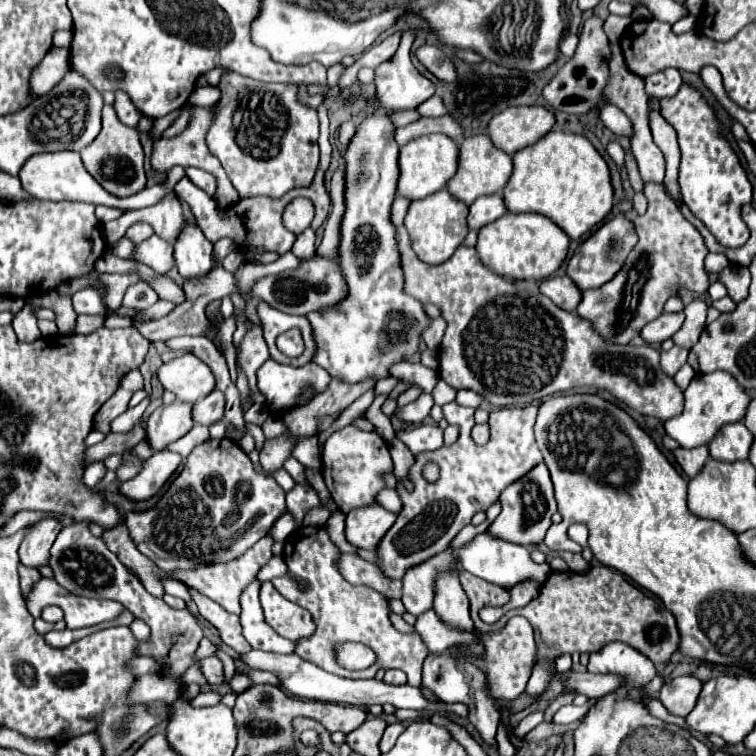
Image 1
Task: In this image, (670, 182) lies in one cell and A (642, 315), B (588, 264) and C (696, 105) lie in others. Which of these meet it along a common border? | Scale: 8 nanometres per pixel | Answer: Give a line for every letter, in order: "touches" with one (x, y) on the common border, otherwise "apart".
A: touches (669, 194)
B: apart
C: touches (678, 148)

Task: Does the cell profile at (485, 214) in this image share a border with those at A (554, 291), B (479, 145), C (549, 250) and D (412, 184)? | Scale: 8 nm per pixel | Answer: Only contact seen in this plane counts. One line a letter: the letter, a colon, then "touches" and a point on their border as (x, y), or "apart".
A: apart
B: touches (484, 195)
C: touches (491, 222)
D: apart

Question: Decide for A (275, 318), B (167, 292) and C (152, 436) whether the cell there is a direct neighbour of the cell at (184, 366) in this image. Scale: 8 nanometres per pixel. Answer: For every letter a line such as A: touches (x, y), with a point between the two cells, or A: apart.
A: apart
B: apart
C: touches (185, 402)

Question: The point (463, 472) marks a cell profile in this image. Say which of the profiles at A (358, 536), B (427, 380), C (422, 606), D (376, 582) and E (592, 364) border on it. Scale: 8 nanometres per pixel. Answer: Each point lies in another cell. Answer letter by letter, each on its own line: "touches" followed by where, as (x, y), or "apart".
A: touches (385, 533)
B: apart
C: touches (423, 561)
D: touches (383, 574)
E: touches (516, 405)

